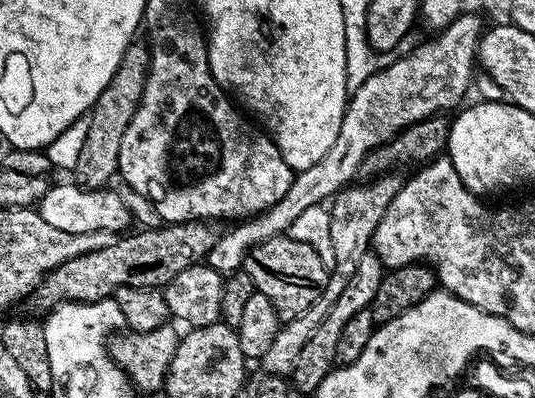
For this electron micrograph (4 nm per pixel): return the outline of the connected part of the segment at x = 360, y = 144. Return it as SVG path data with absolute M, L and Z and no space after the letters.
M457 17L436 34L436 41L419 46L409 55L372 73L362 87L355 89L346 102L343 123L331 150L314 167L300 170L293 178L287 195L257 216L238 222L237 227L220 234L206 257L210 267L222 275L238 272L250 249L269 238L288 232L291 223L307 207L320 205L335 197L360 172L367 153L393 140L407 126L427 117L445 113L467 93L475 69L480 37L461 31Z

